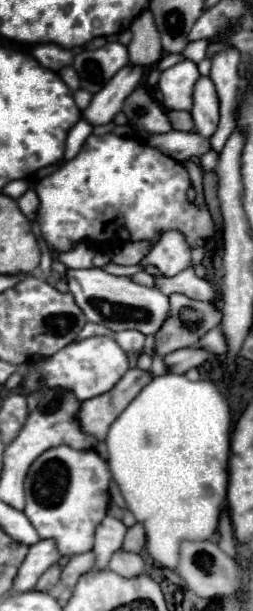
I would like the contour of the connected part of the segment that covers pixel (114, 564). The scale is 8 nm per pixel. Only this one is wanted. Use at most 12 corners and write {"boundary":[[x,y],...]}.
{"boundary":[[117,550],[109,570],[121,576],[143,572],[143,558],[135,552]]}

